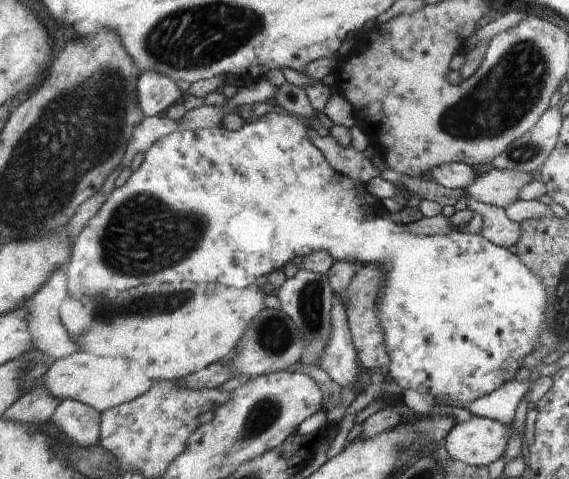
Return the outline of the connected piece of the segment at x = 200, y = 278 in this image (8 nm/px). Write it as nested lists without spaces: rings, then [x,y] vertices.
[[[268,112],[261,115],[252,124],[245,124],[240,130],[231,131],[222,125],[214,128],[192,130],[178,130],[159,140],[146,152],[145,160],[124,185],[119,185],[110,194],[101,210],[88,222],[88,226],[77,237],[74,247],[73,259],[65,269],[68,278],[68,292],[76,298],[92,298],[100,294],[110,292],[128,292],[138,286],[152,283],[174,283],[190,281],[198,284],[214,282],[214,284],[226,284],[234,288],[246,288],[254,286],[265,280],[268,276],[274,276],[274,272],[282,272],[286,264],[296,256],[306,256],[310,252],[328,252],[334,261],[344,260],[348,264],[382,264],[386,270],[382,296],[378,302],[378,320],[381,321],[382,332],[385,333],[386,352],[389,353],[389,378],[398,384],[403,390],[416,390],[420,394],[432,394],[436,398],[442,398],[444,403],[456,402],[455,406],[464,408],[462,404],[468,404],[490,394],[500,388],[502,384],[510,380],[520,380],[527,375],[524,360],[532,355],[542,322],[546,312],[546,288],[540,280],[540,276],[533,272],[518,255],[510,252],[493,241],[486,240],[480,233],[467,233],[453,230],[447,235],[416,235],[406,232],[405,225],[408,222],[398,220],[394,212],[382,212],[382,200],[374,196],[366,183],[358,184],[354,176],[346,176],[326,160],[326,152],[318,148],[318,140],[314,140],[314,124],[311,120],[298,116],[298,114],[280,114],[280,112]]]

